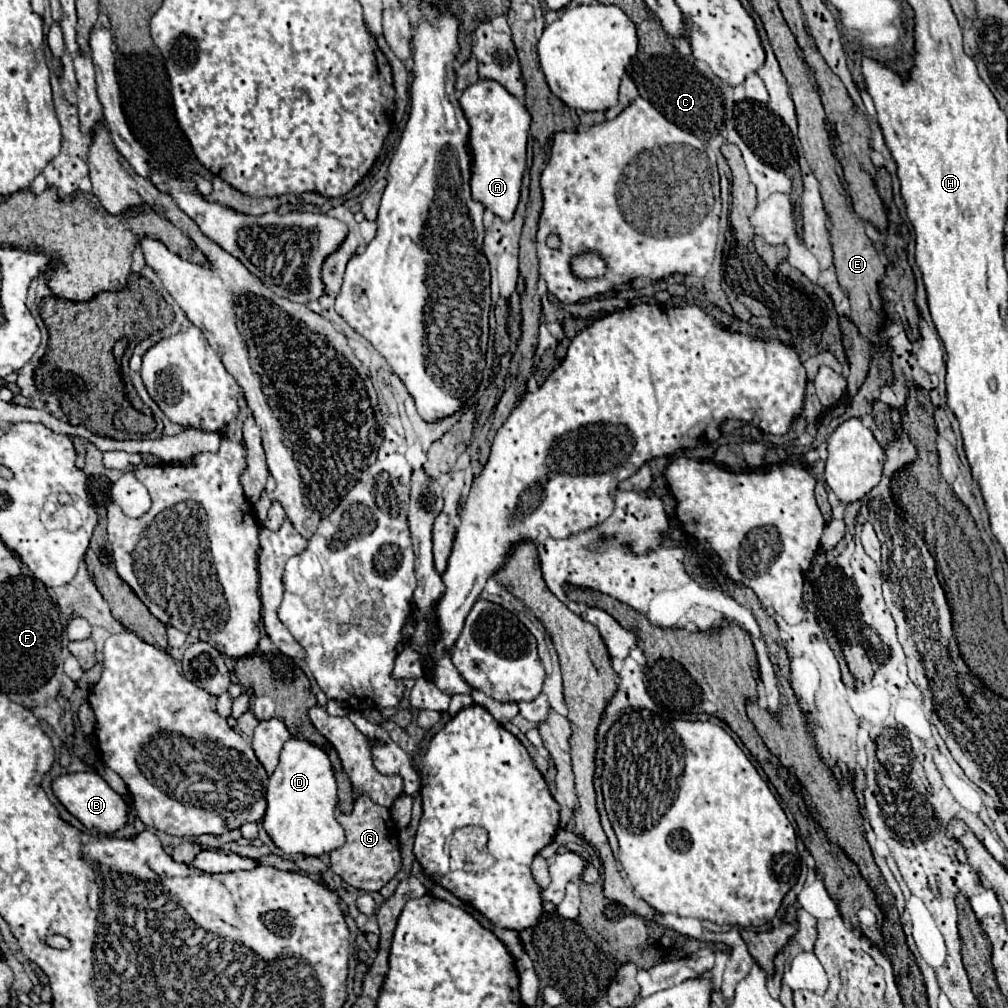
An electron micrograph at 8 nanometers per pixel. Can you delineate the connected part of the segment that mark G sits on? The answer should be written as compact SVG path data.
M361 795L355 799L355 809L351 815L337 815L337 821L345 829L345 845L331 851L331 869L351 887L363 889L363 891L381 891L383 885L389 883L389 879L399 871L401 867L401 855L399 855L399 841L397 841L397 829L393 825L393 819L389 815L387 807L381 807L377 803L371 803L367 795Z

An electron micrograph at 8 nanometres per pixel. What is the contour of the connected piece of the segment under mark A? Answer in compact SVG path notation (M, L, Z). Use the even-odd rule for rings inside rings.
M479 79L469 85L459 99L469 121L469 149L473 155L471 193L503 221L509 221L519 203L519 189L525 171L525 149L531 115L525 105L511 95L503 85L489 79Z

